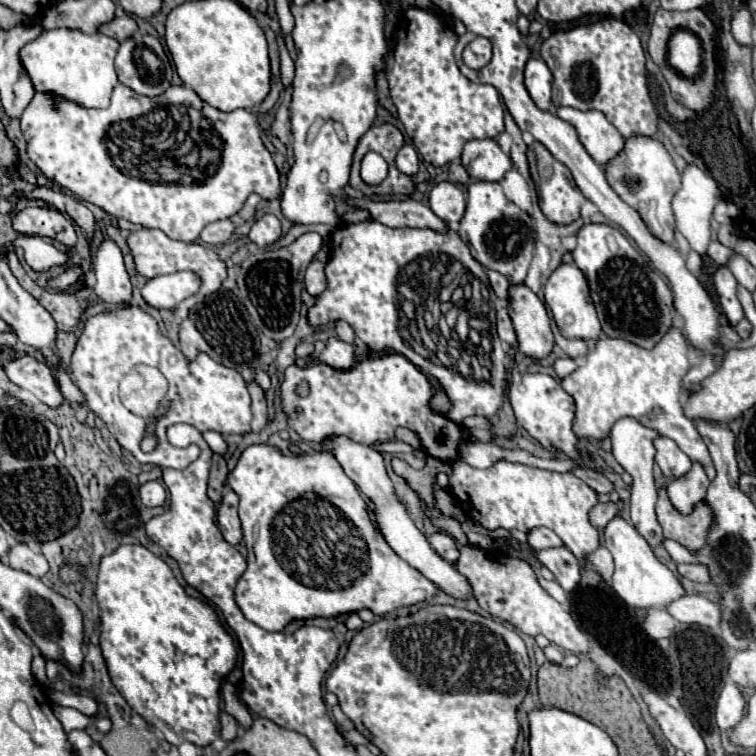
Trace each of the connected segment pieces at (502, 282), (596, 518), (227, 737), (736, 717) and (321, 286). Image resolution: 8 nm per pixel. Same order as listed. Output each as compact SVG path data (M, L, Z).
M487 271L487 275L489 275L489 283L491 283L495 295L501 297L501 299L507 299L507 289L509 289L507 277L501 275L501 273L497 273L497 271Z
M617 499L617 501L601 501L601 503L597 503L597 507L593 507L593 511L589 513L591 523L593 523L597 529L603 529L603 525L607 525L613 517L617 517L621 509L623 509L623 501L621 501L621 499Z
M221 713L221 739L229 743L235 737L237 737L237 721L231 715Z
M729 681L717 699L717 725L719 725L719 729L725 731L725 729L735 727L745 715L745 705L747 703L743 699L741 689L733 681Z
M313 261L310 263L307 273L305 273L305 289L309 291L309 295L321 295L327 287L327 277L325 277L325 263L321 261Z

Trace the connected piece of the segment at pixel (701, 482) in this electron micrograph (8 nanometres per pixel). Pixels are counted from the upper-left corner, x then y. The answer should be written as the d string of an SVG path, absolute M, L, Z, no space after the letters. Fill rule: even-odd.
M693 463L693 467L683 475L667 483L667 493L671 503L681 511L689 513L697 501L705 499L709 487L709 479L705 475L705 469L701 463Z

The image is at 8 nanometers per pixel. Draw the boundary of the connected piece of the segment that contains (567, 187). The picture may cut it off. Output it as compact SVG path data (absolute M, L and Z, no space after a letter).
M533 143L529 145L529 151L527 151L527 159L529 159L529 169L531 169L531 177L535 181L535 187L537 187L537 195L539 195L539 207L541 211L549 217L549 221L553 223L571 223L573 219L579 217L579 209L585 201L583 193L579 191L579 187L575 185L573 177L571 177L571 171L559 163L545 145L541 143Z

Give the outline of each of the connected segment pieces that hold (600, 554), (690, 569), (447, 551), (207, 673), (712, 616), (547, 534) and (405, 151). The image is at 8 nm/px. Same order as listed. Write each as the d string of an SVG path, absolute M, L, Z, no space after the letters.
M599 547L593 555L589 555L589 563L595 567L597 573L601 573L601 577L607 583L611 581L611 575L613 575L613 555L605 547Z
M695 563L695 565L679 565L679 575L691 579L691 581L697 581L697 583L711 583L711 573L709 573L709 567L703 565L703 563Z
M437 531L429 537L429 543L431 547L445 559L445 561L455 561L459 557L459 549L457 549L457 543L455 539L445 533L445 531Z
M121 545L117 547L111 555L105 555L101 559L101 565L99 565L99 579L97 579L97 601L99 601L99 609L101 609L101 649L103 649L103 655L105 655L105 661L107 661L107 669L109 669L109 675L115 683L115 687L121 691L121 695L127 699L127 703L141 715L145 717L159 733L163 733L163 737L173 743L173 745L181 745L183 741L191 741L195 745L209 745L211 741L219 739L219 685L221 685L221 677L227 677L227 673L235 667L237 663L237 649L235 649L235 643L233 643L233 637L225 631L225 627L217 621L217 615L215 615L215 609L201 603L199 599L193 599L189 597L183 587L175 581L175 575L171 571L171 567L159 559L157 555L153 555L149 549L141 547L141 545Z
M685 595L677 599L677 603L671 603L667 611L681 623L697 623L715 629L721 625L721 605L701 595Z
M533 527L527 533L527 543L533 549L545 549L545 547L557 547L561 545L561 539L547 527Z
M403 145L401 151L397 153L395 165L399 171L403 171L405 175L415 175L419 171L419 155L415 151L415 147L411 145Z

